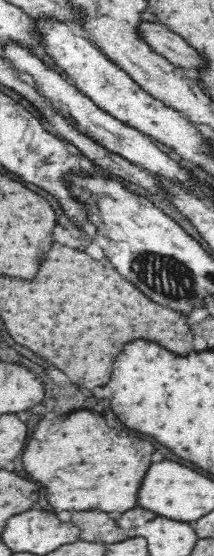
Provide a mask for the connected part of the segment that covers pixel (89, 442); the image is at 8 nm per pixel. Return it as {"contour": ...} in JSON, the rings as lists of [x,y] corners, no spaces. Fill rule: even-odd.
{"contour":[[[79,410],[61,424],[41,420],[23,450],[23,464],[29,474],[47,490],[47,500],[57,510],[103,510],[125,512],[137,506],[137,492],[151,466],[153,446],[135,436],[121,436],[105,424],[101,414]],[[83,460],[83,472],[75,472],[75,462]]]}

